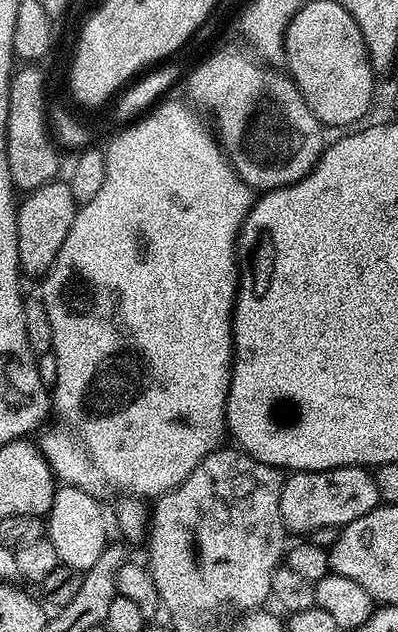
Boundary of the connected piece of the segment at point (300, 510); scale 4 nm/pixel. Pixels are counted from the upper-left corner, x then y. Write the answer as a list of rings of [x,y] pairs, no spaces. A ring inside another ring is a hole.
[[[347,465],[337,469],[306,469],[285,476],[282,487],[282,519],[289,534],[310,535],[318,527],[343,527],[362,519],[381,504],[378,483],[367,468]]]

